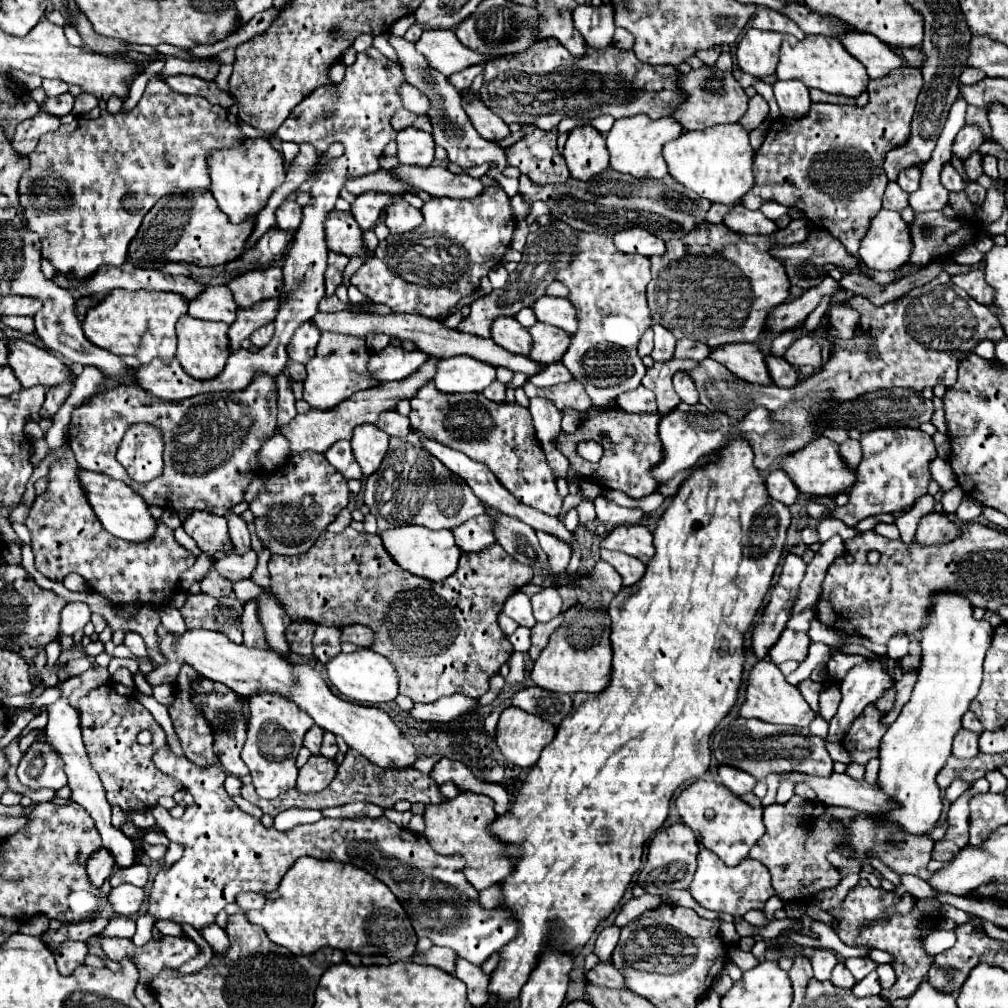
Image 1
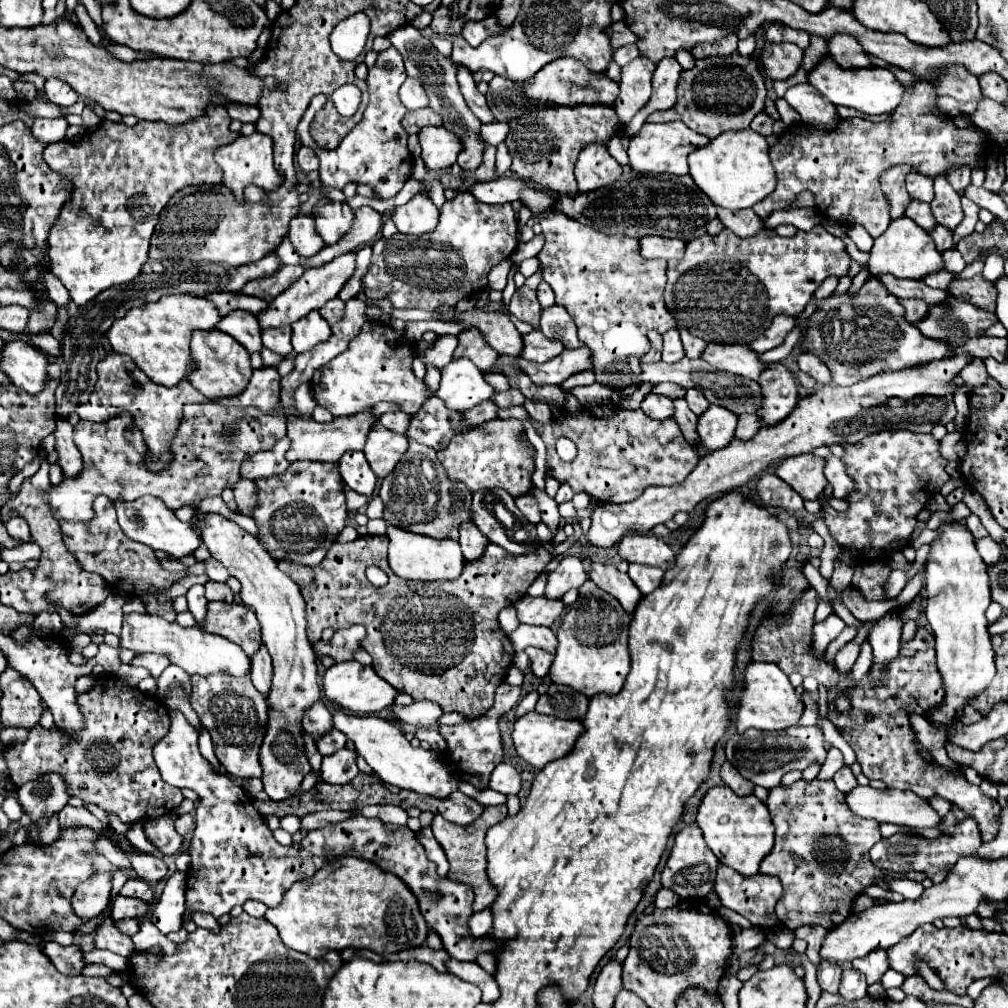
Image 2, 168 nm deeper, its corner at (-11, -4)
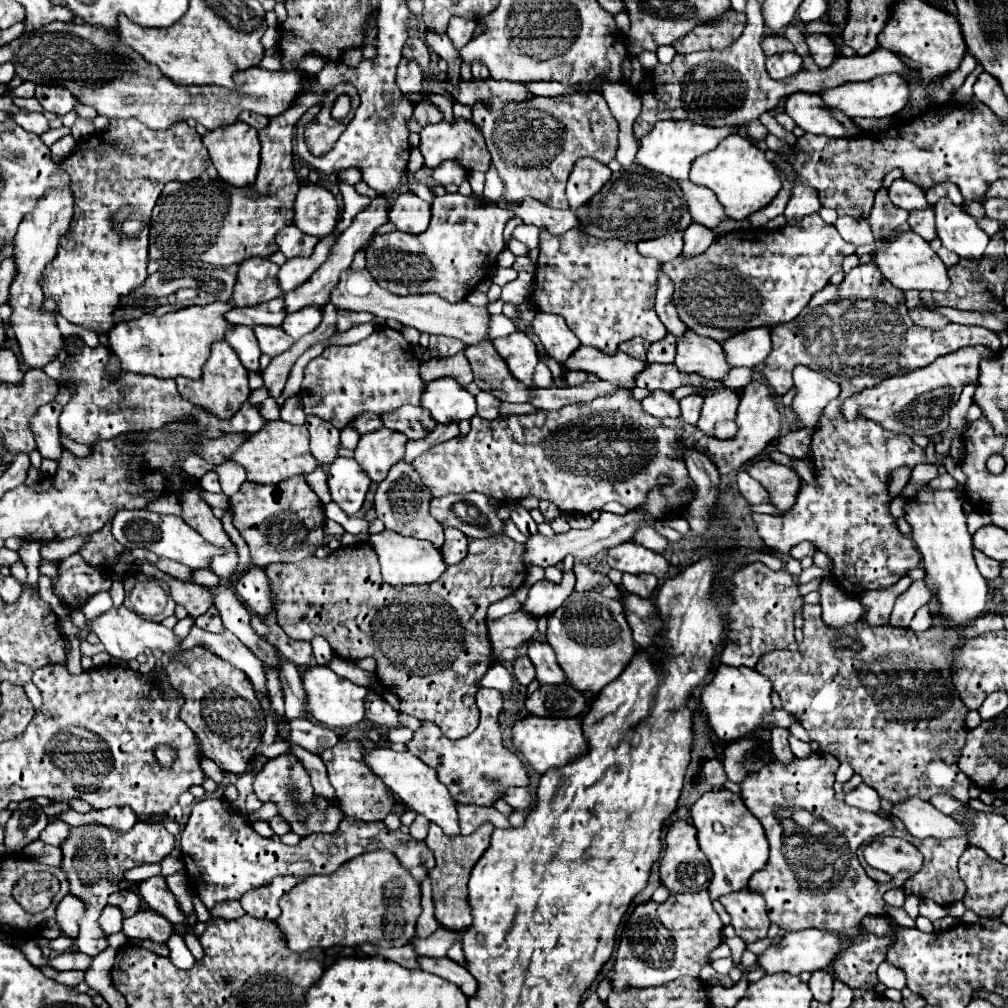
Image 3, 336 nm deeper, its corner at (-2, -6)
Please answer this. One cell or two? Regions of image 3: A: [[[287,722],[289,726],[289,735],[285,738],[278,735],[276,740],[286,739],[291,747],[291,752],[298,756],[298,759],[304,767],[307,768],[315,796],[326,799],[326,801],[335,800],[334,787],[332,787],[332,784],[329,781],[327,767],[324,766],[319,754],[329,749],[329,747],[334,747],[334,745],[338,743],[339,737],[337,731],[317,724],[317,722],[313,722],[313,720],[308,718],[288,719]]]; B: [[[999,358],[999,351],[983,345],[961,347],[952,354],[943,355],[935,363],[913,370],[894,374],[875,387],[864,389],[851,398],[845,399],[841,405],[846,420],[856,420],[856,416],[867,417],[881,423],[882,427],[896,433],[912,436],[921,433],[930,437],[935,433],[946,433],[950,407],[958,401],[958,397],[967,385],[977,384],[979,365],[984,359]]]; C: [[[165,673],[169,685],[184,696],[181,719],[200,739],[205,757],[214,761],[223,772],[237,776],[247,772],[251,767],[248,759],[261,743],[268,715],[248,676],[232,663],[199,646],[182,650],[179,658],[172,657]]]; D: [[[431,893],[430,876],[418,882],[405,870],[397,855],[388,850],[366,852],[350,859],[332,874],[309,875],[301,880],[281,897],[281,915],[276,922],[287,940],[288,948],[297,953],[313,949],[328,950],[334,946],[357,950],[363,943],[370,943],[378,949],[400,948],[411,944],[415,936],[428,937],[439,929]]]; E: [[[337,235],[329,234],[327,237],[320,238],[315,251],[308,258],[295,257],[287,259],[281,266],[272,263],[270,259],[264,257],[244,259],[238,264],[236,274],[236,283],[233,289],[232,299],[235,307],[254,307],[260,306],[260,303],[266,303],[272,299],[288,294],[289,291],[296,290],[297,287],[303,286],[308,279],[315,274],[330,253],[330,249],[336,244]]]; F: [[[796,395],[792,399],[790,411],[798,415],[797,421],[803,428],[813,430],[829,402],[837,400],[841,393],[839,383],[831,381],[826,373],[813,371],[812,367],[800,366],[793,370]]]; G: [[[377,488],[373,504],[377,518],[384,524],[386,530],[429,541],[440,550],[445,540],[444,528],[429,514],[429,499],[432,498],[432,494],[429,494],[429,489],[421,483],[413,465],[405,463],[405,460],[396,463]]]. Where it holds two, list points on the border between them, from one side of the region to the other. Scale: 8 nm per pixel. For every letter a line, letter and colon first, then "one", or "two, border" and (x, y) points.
A: two, border (289, 744), (293, 743), (302, 746), (318, 754)
B: one
C: one
D: two, border (421, 882), (421, 912), (416, 919), (415, 925), (417, 935)
E: two, border (280, 266), (276, 273), (276, 281), (282, 294)
F: one
G: one

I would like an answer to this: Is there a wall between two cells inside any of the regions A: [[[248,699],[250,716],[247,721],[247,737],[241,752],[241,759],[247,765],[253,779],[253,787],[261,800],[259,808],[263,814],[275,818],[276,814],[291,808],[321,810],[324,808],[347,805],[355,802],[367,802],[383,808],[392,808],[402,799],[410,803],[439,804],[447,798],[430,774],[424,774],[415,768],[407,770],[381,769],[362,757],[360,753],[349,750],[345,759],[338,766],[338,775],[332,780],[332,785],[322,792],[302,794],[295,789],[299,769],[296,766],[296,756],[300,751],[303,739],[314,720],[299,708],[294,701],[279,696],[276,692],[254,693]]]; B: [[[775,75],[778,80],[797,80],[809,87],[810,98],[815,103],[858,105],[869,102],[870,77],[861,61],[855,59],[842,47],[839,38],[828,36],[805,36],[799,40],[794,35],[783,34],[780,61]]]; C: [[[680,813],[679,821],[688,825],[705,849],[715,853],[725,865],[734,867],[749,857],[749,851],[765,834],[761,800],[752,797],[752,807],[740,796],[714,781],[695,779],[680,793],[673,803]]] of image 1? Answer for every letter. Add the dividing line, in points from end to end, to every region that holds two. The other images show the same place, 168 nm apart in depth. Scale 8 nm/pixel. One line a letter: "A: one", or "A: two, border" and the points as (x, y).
A: two, border (294, 788), (290, 788), (273, 799), (261, 800)
B: two, border (809, 88), (813, 87), (824, 92), (841, 94), (848, 97), (854, 97), (867, 91)
C: one

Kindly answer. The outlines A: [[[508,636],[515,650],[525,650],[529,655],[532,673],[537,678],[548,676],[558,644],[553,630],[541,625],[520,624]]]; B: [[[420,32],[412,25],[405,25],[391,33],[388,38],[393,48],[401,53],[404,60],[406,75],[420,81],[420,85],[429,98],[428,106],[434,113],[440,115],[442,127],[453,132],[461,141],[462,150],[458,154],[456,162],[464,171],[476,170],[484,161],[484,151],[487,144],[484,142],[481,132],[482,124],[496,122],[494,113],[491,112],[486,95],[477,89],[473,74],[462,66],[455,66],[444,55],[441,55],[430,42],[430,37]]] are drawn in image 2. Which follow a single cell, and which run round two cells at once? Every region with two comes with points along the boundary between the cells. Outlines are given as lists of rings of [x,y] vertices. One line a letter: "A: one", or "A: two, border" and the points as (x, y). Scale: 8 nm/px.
A: two, border (523, 649), (530, 645), (539, 646), (553, 654)
B: two, border (458, 66), (456, 68), (456, 81), (461, 96), (481, 124)

